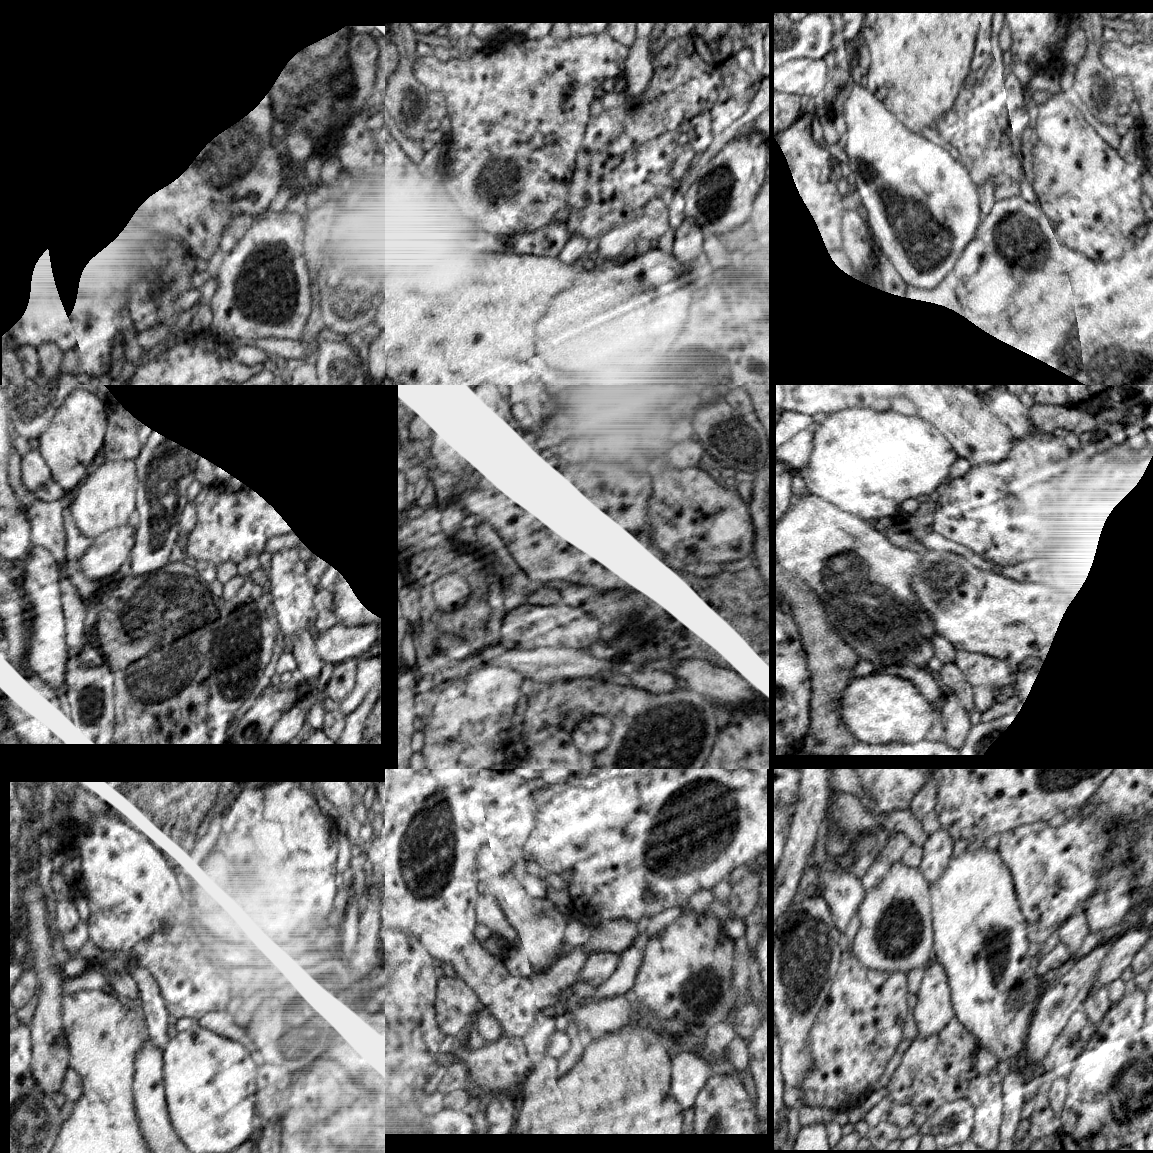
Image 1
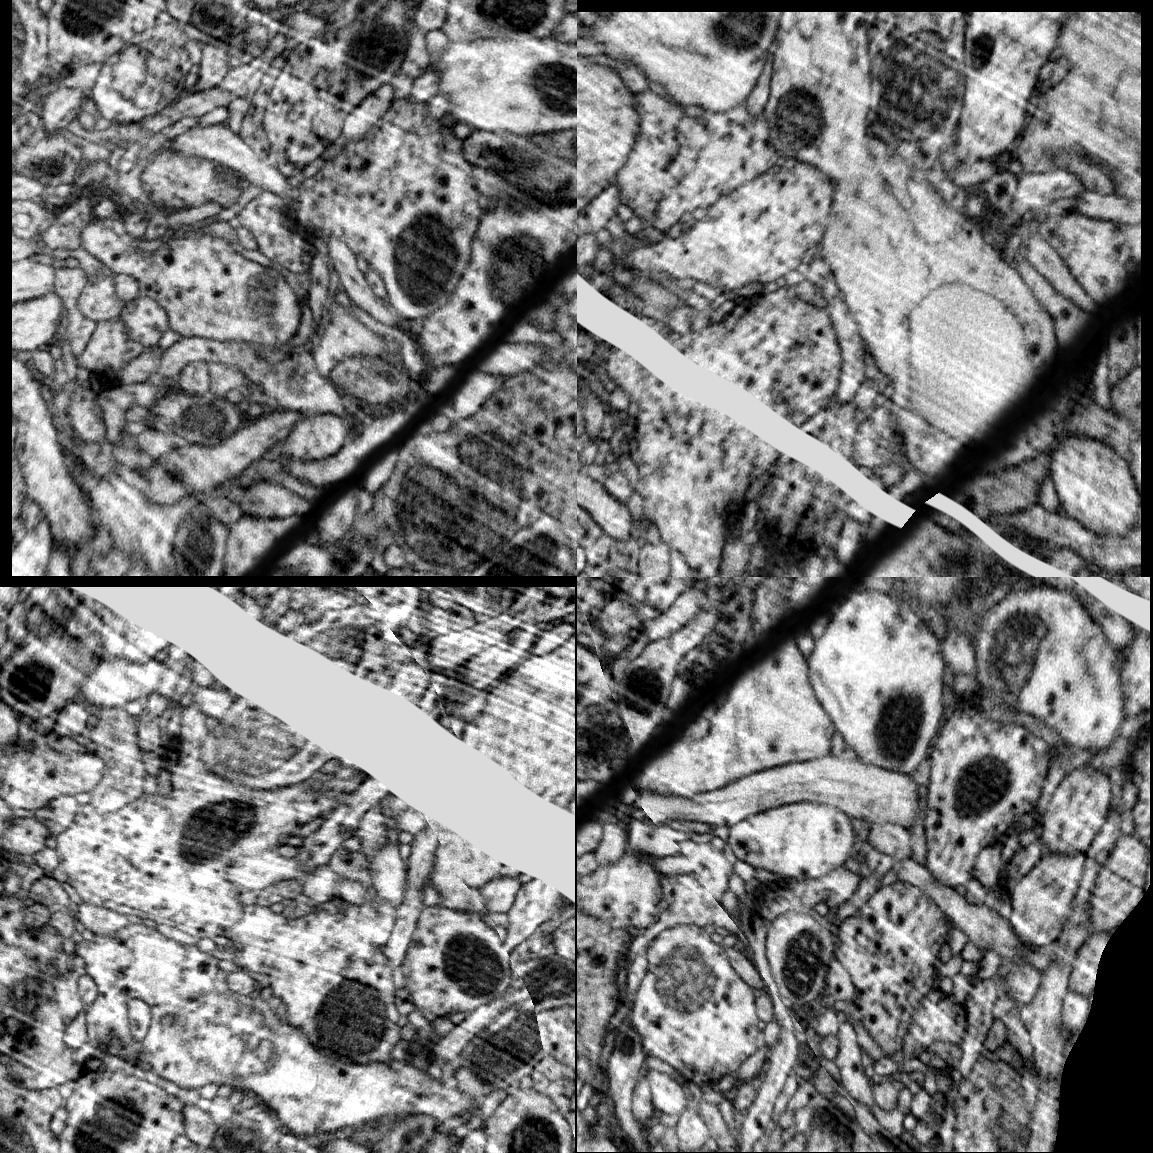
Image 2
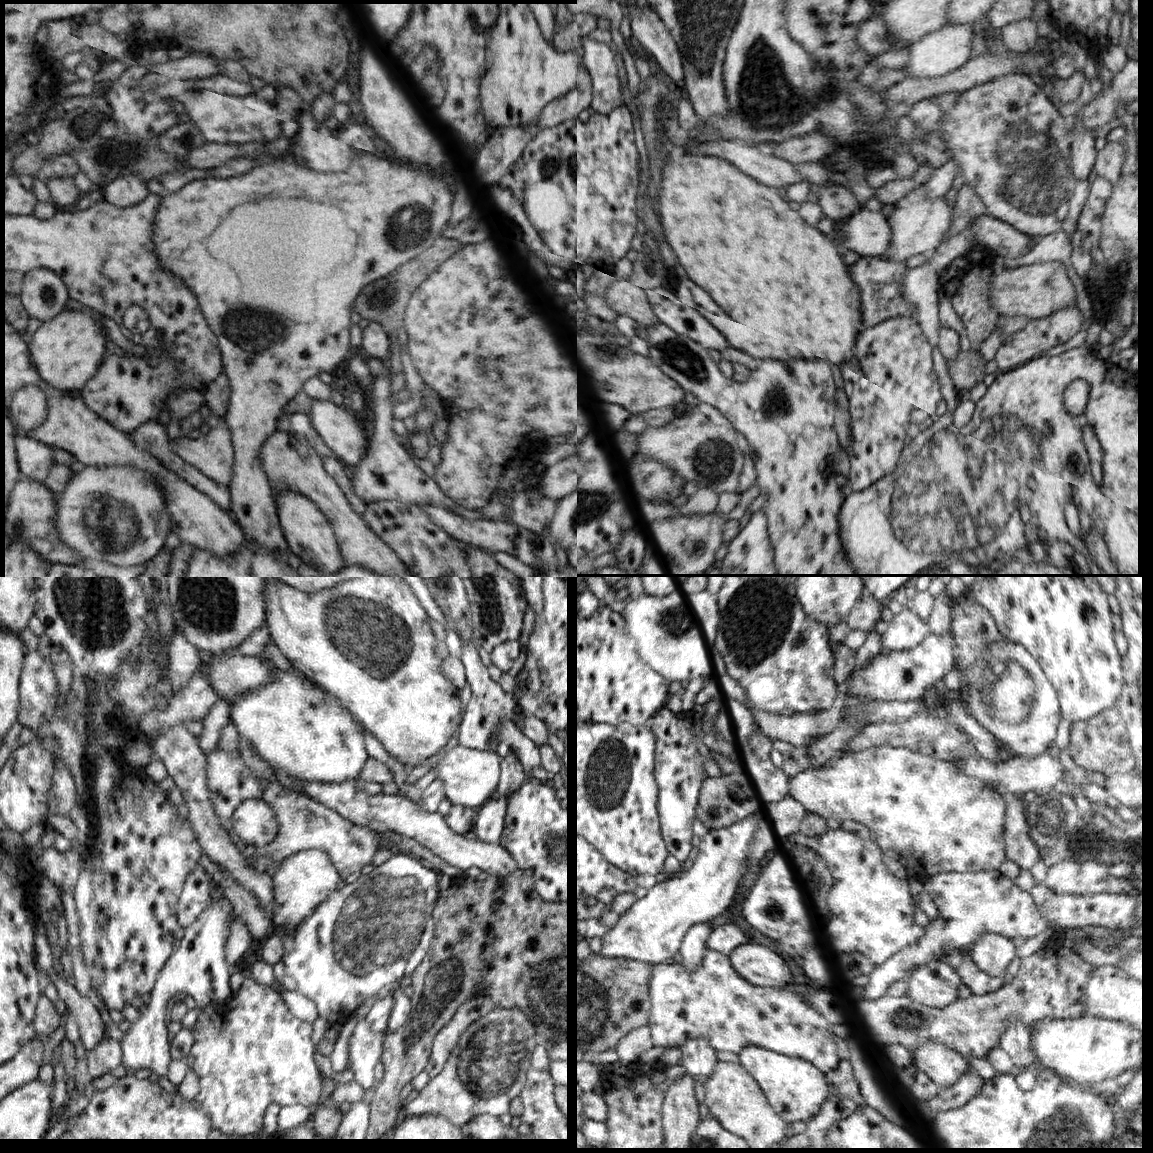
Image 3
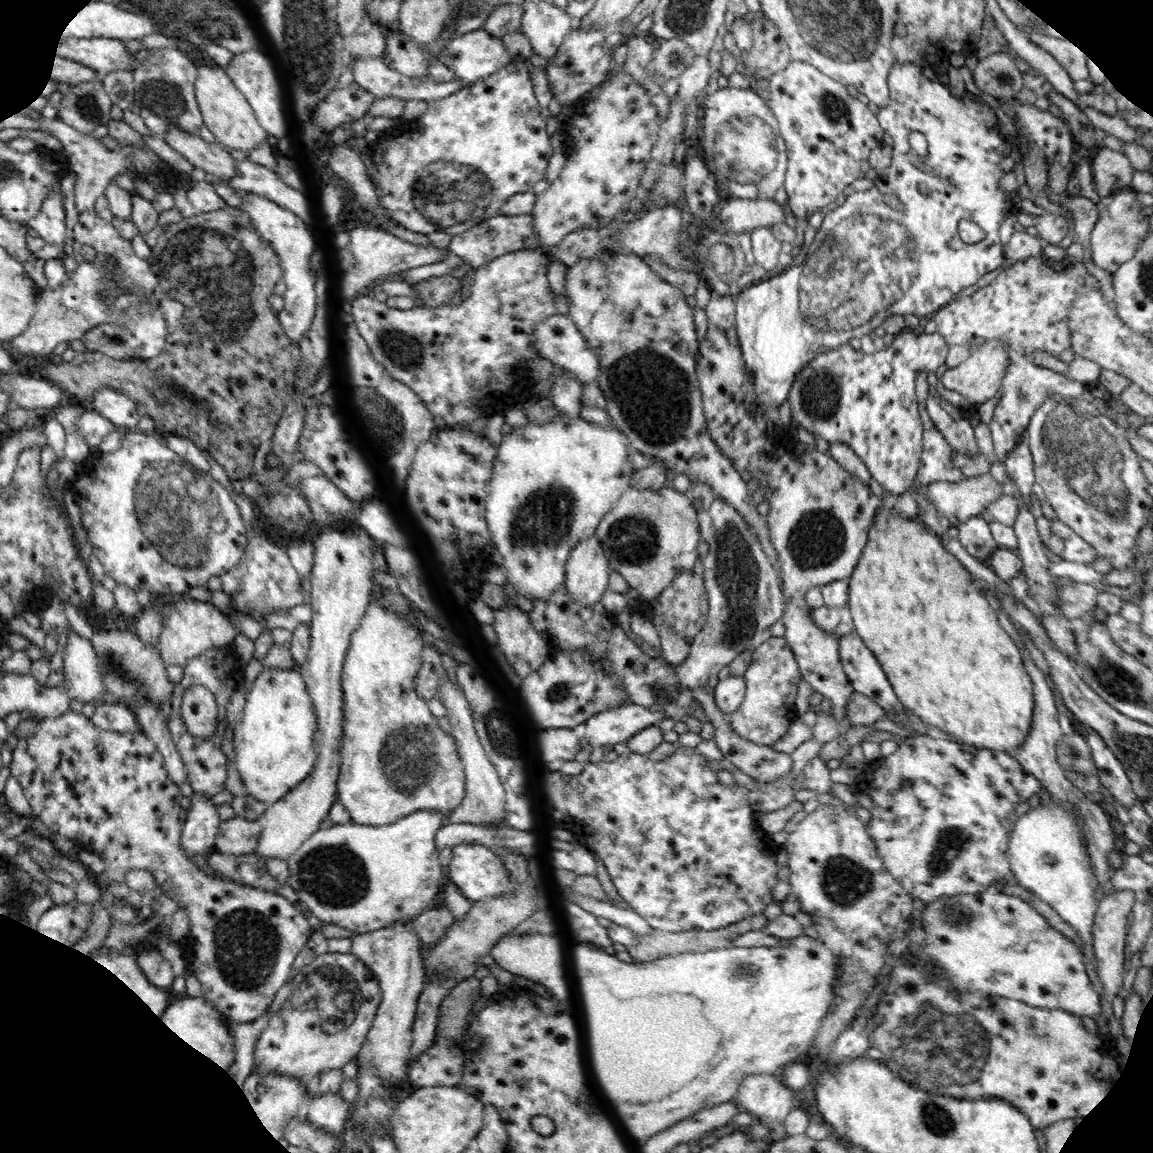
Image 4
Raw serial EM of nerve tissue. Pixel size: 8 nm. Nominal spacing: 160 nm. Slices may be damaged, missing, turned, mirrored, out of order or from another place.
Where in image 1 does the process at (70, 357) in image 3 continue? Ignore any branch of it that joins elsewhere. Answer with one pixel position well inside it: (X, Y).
(885, 708)

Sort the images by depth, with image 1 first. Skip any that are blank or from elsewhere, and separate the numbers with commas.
1, 2, 4, 3

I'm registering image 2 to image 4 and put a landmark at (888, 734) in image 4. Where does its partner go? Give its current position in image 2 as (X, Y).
(602, 217)

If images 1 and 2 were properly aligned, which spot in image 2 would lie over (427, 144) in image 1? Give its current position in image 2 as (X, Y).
(728, 305)

